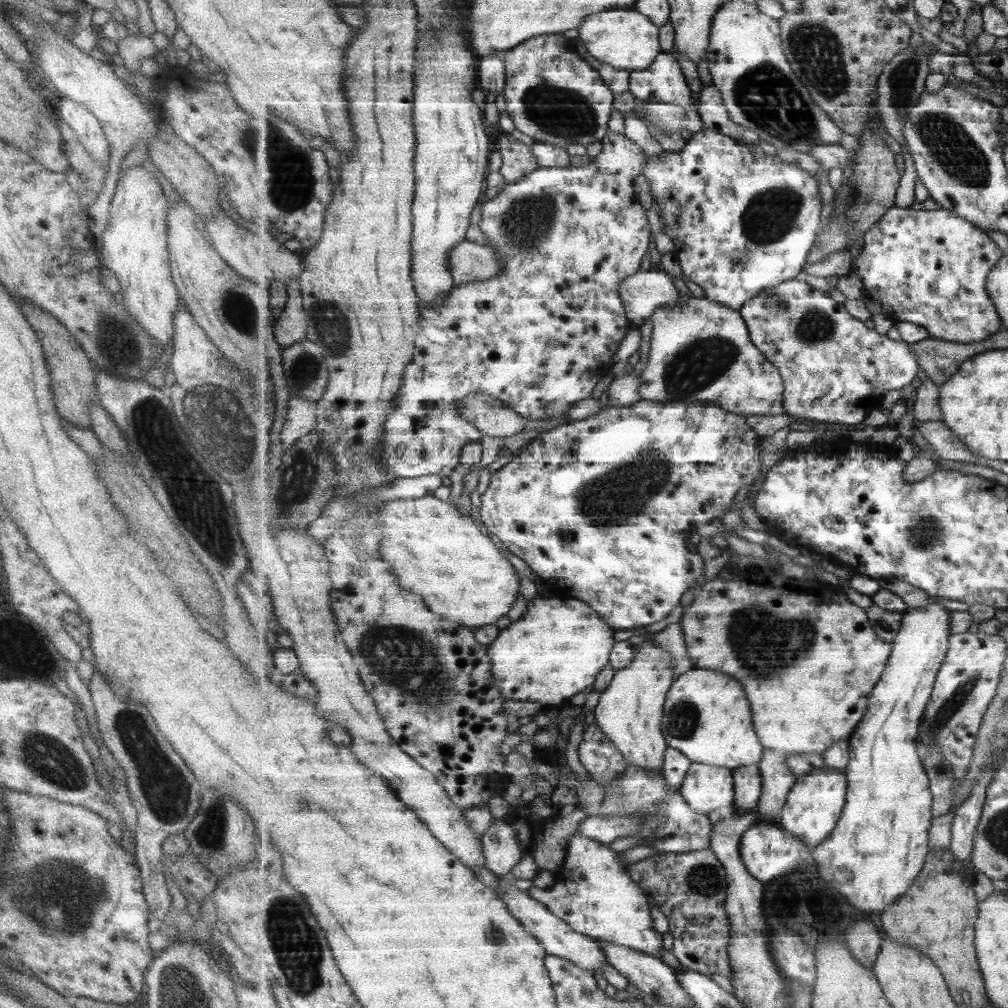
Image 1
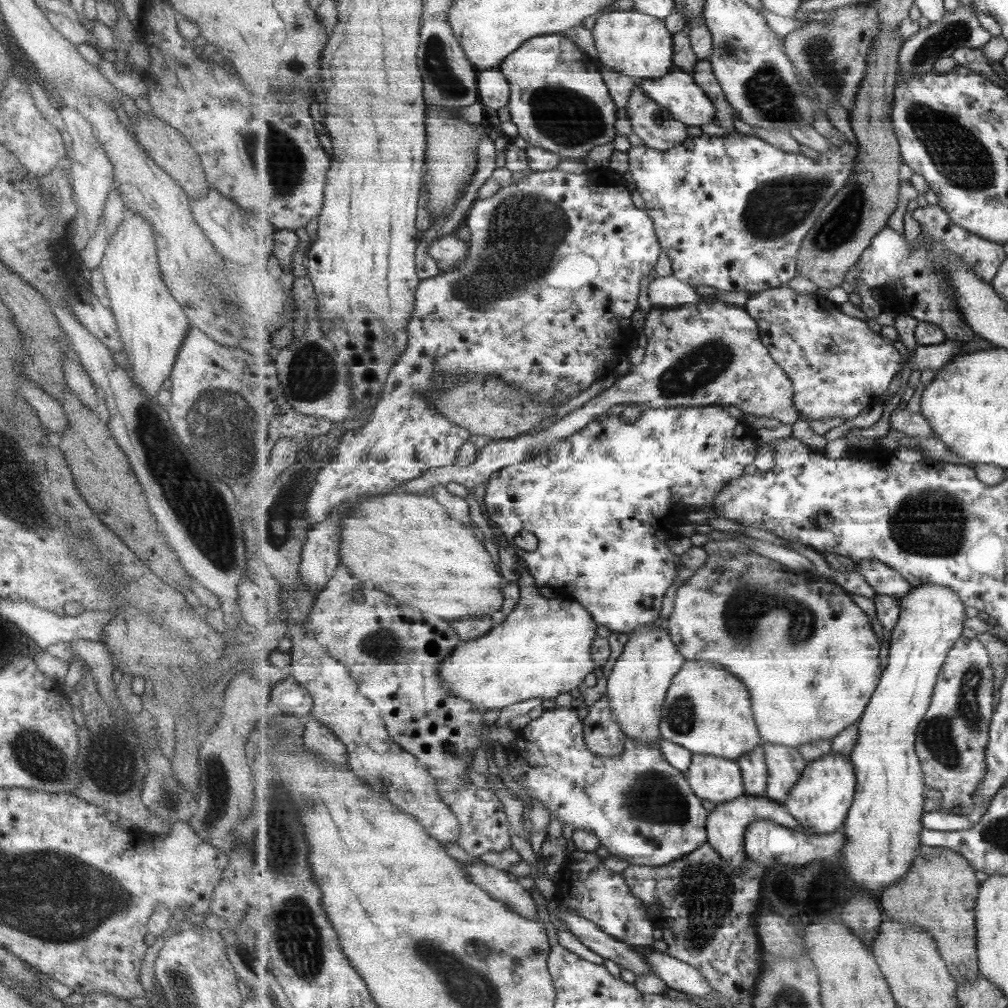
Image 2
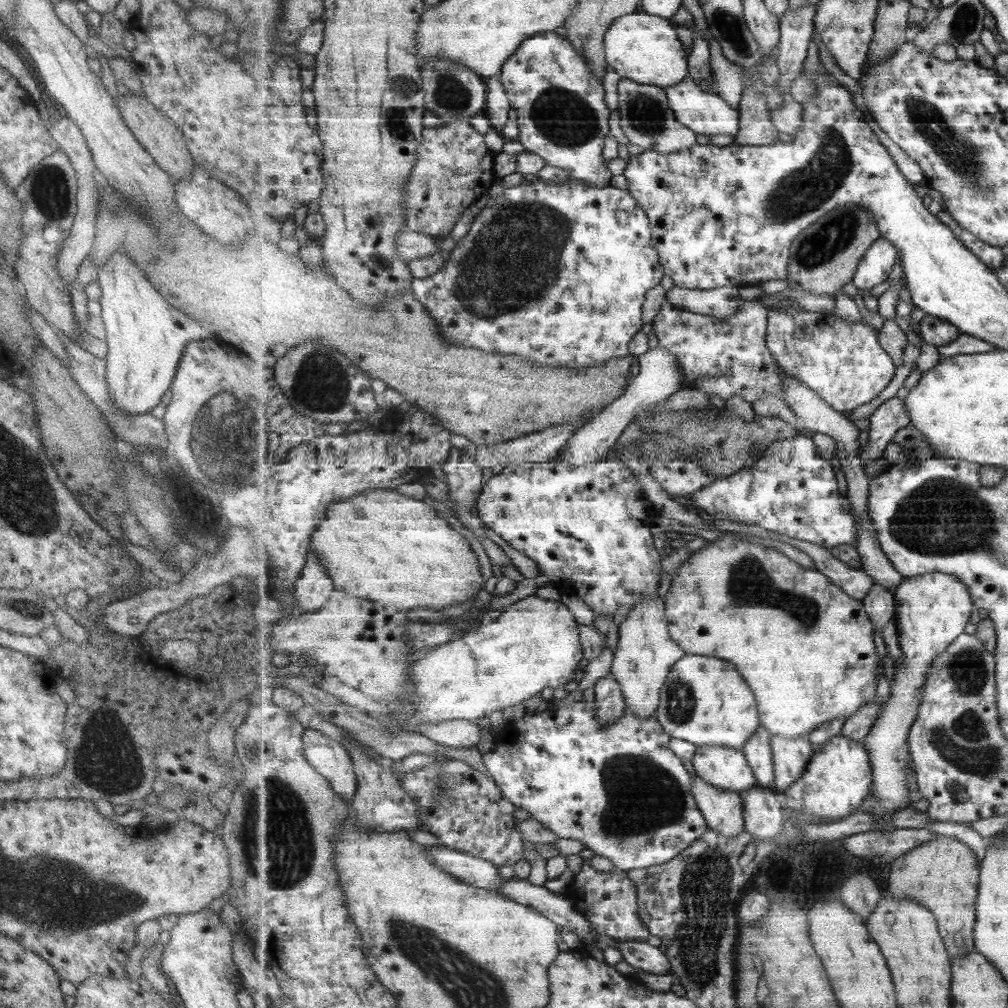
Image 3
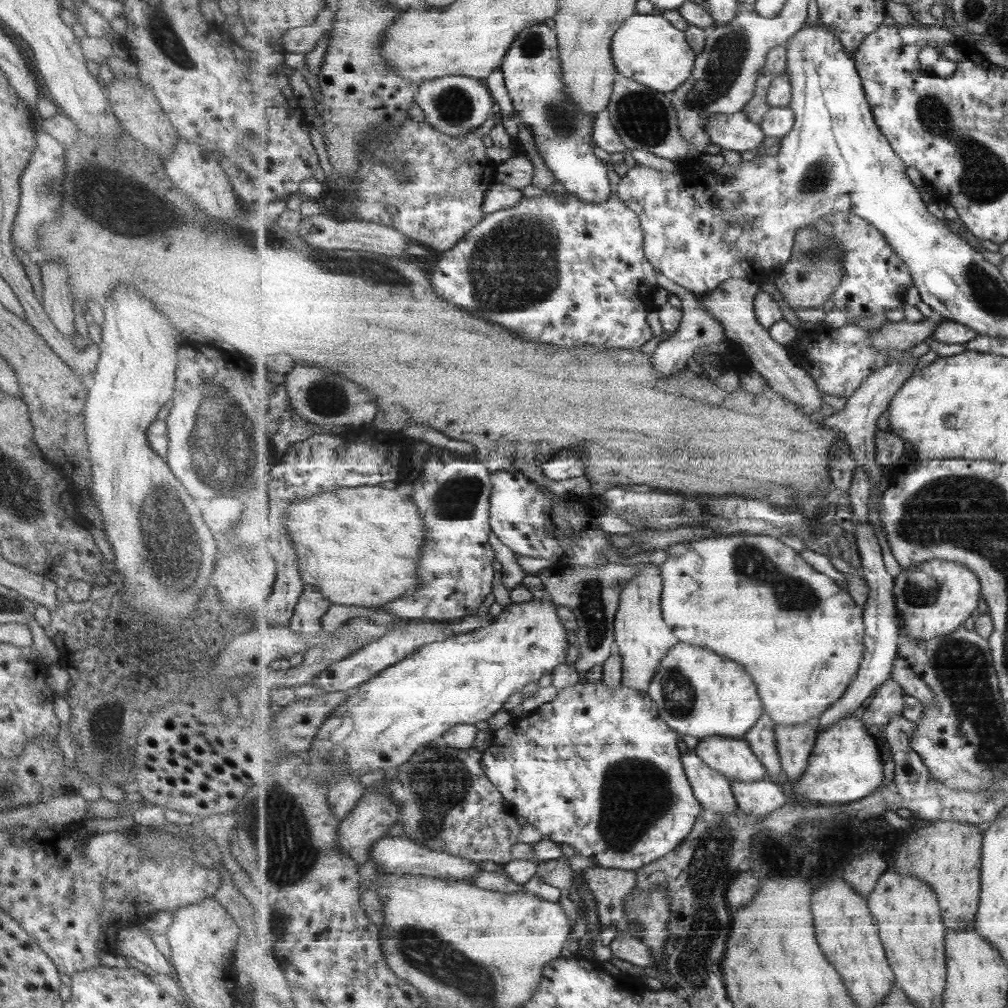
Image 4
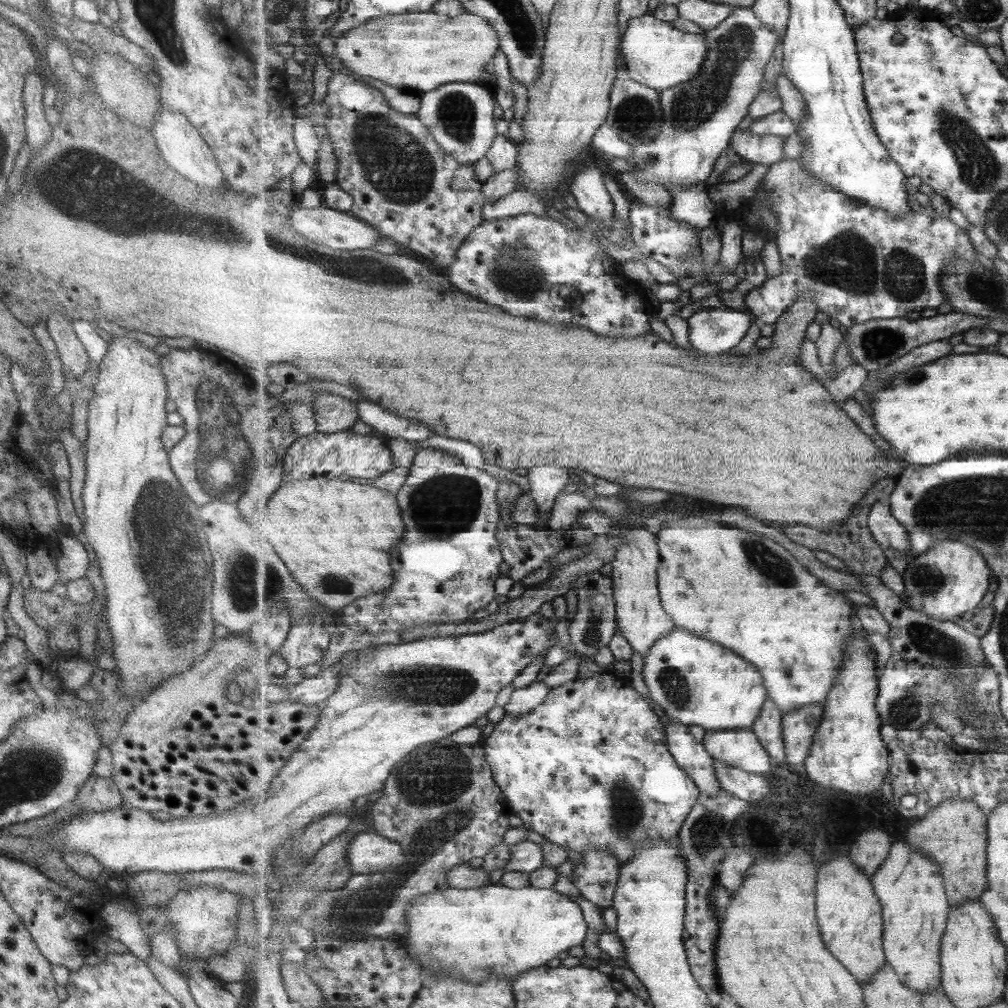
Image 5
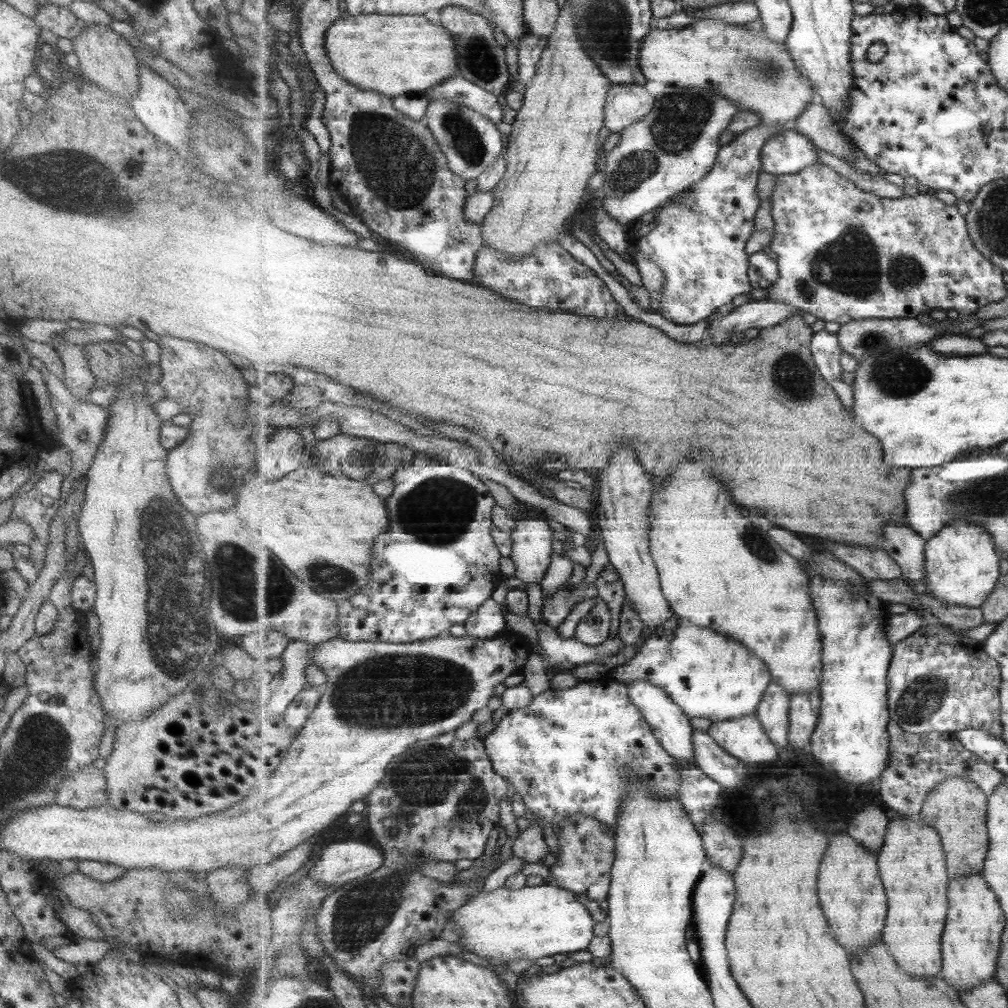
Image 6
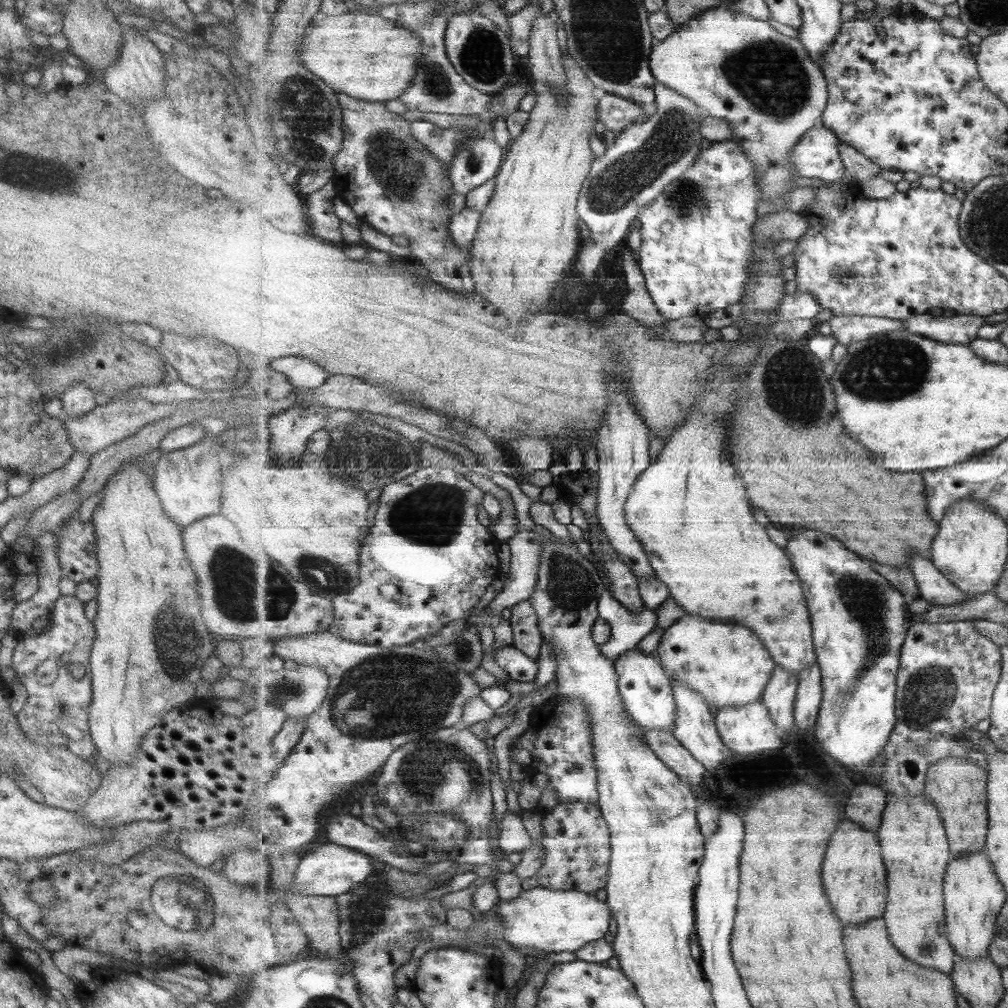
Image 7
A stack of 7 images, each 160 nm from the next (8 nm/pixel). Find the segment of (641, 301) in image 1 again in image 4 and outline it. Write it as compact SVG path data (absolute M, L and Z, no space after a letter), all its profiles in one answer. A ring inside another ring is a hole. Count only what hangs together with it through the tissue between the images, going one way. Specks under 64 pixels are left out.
M730 278L721 282L715 290L697 297L701 299L706 311L722 324L729 341L734 341L743 350L743 357L748 366L760 373L775 392L799 404L805 416L814 417L825 404L823 393L821 394L816 380L809 376L792 354L771 337L769 330L759 324L754 307L757 293L760 291L759 286L761 283L748 278Z

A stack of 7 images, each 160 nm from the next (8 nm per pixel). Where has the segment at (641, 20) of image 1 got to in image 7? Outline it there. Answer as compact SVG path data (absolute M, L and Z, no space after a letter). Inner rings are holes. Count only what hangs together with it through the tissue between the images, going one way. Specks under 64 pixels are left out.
M719 7L682 24L668 39L655 44L650 68L659 83L693 100L713 118L721 118L731 124L731 141L745 149L760 172L761 203L773 202L774 208L770 212L787 210L787 194L795 190L789 182L798 176L792 168L792 161L788 160L790 152L811 128L821 123L829 100L828 80L800 40L777 32L765 20Z

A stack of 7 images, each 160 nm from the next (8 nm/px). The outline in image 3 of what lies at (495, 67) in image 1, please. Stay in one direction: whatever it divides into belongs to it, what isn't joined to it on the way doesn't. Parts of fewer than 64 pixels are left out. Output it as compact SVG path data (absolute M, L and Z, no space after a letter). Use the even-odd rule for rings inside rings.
M493 76L486 79L488 87L487 92L487 108L485 115L487 115L491 127L499 134L503 132L505 124L509 122L509 115L512 109L507 90L503 86L501 76Z

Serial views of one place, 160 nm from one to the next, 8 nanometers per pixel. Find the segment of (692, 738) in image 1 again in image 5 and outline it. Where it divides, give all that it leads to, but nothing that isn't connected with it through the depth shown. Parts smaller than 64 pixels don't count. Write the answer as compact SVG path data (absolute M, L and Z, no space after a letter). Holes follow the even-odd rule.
M678 626L671 634L655 643L644 662L641 675L650 698L662 708L667 717L689 727L695 724L703 726L707 731L752 728L769 699L764 677L755 664L725 648L723 644L705 640L704 637L695 636Z

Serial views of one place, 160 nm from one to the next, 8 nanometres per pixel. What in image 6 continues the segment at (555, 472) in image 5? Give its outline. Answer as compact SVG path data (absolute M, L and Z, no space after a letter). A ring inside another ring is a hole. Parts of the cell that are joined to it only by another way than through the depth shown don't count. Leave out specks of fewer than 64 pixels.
M532 508L523 514L510 536L513 542L510 558L516 565L514 574L522 587L541 582L551 564L553 554L553 528L549 526L547 512Z

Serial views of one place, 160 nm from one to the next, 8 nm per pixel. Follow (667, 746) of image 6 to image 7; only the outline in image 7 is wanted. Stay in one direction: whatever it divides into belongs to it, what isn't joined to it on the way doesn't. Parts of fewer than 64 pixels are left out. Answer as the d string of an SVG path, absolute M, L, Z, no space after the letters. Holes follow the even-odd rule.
M634 648L616 660L616 671L620 677L621 696L624 706L632 718L647 731L674 732L677 721L677 701L669 674L661 666L655 654L645 655Z

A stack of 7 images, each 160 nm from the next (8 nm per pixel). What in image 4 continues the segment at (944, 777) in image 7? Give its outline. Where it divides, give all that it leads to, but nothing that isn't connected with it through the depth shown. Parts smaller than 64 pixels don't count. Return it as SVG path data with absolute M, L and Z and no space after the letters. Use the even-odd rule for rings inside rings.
M942 822L921 828L911 834L899 847L894 865L905 876L919 876L932 885L941 896L941 910L945 912L945 926L949 930L976 926L982 891L982 856L984 833L975 824Z

